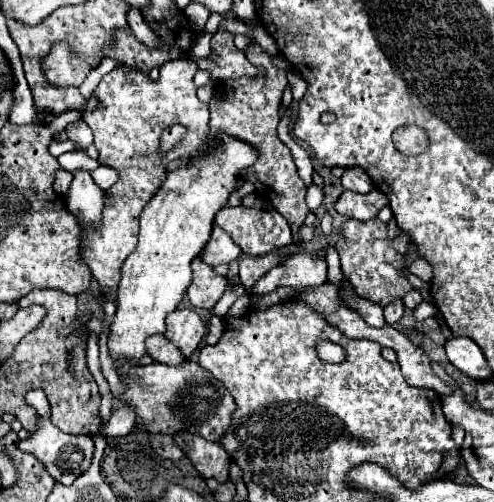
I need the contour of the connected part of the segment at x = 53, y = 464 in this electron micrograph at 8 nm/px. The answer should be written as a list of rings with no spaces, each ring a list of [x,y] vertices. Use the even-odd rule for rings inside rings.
[[[33,389],[25,395],[25,401],[35,407],[37,415],[39,415],[39,423],[37,423],[37,431],[33,431],[25,441],[19,441],[19,449],[33,453],[51,473],[51,477],[55,481],[69,477],[67,485],[71,485],[89,465],[91,465],[91,457],[93,457],[93,439],[89,435],[71,435],[71,433],[63,433],[59,431],[53,423],[51,423],[51,411],[49,411],[49,401],[45,397],[45,393],[41,389]]]

